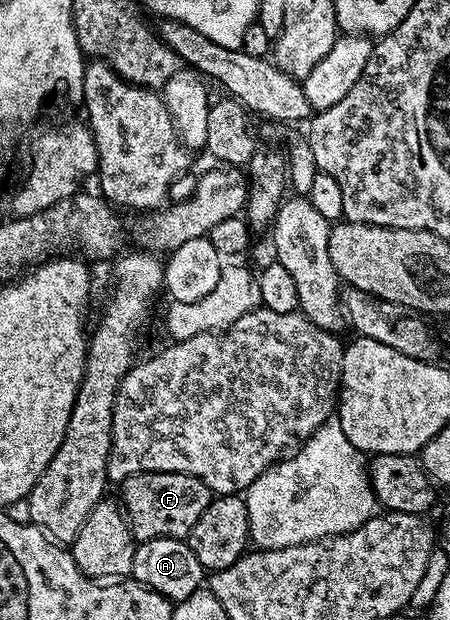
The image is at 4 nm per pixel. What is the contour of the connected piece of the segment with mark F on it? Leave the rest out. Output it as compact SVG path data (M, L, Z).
M143 472L127 476L119 485L119 503L128 517L128 528L133 541L154 538L187 537L188 532L198 522L202 510L214 499L214 494L200 481L200 477L177 472Z

